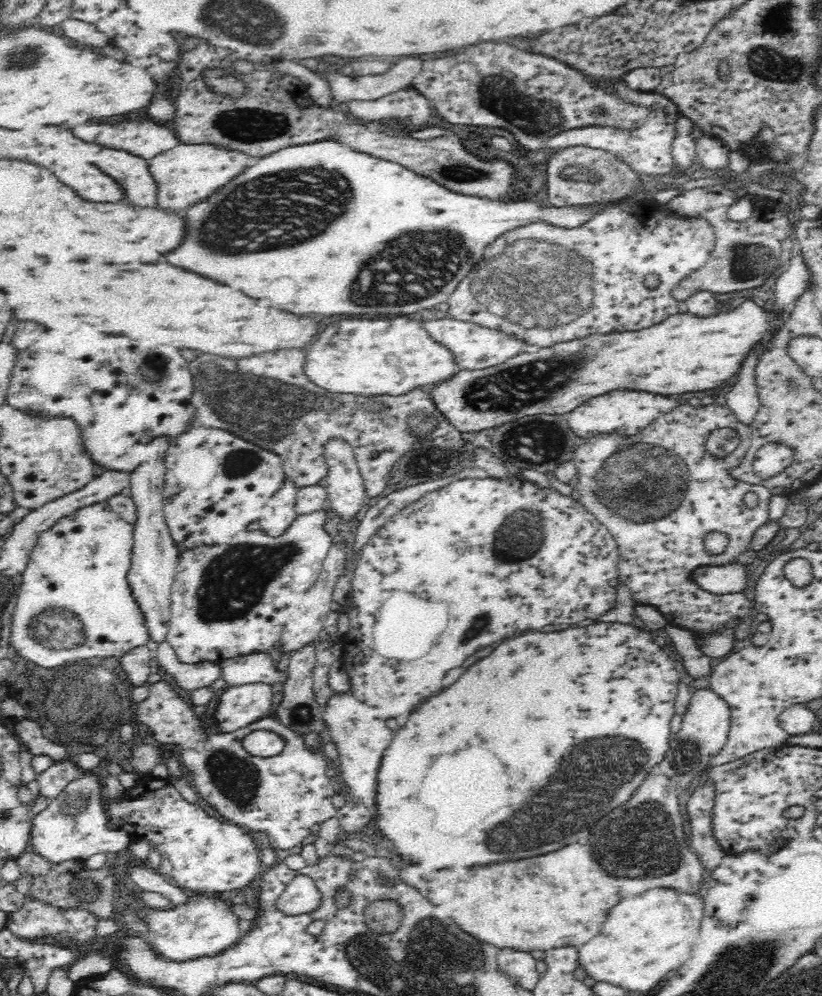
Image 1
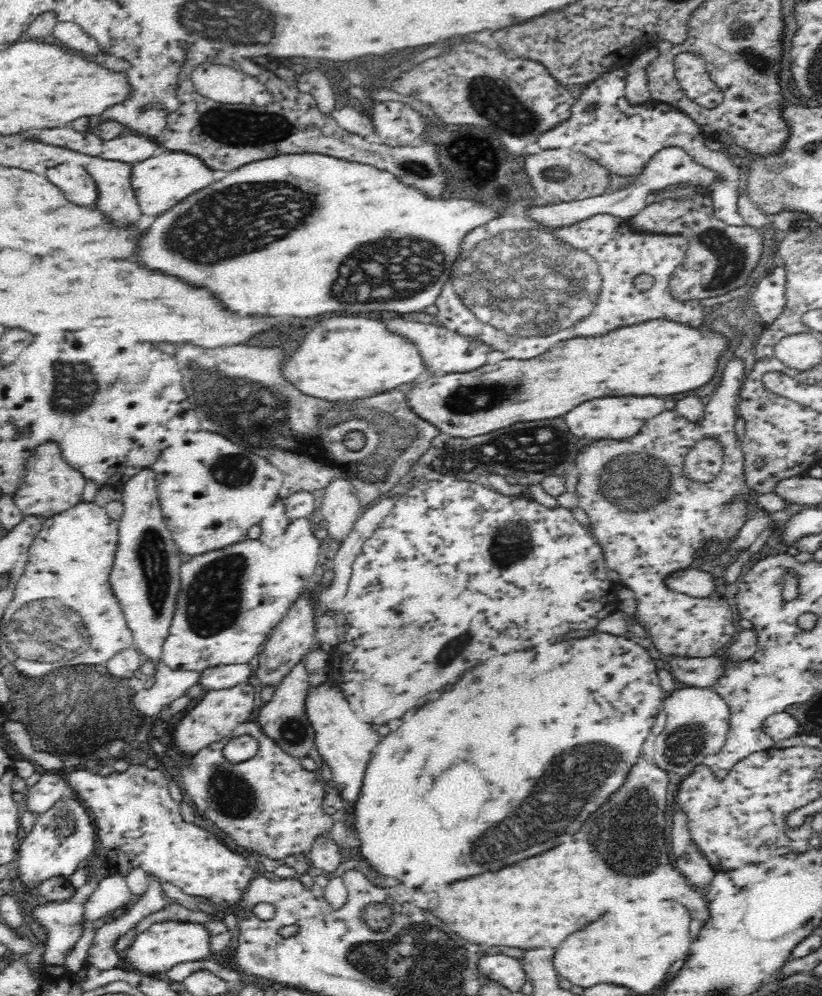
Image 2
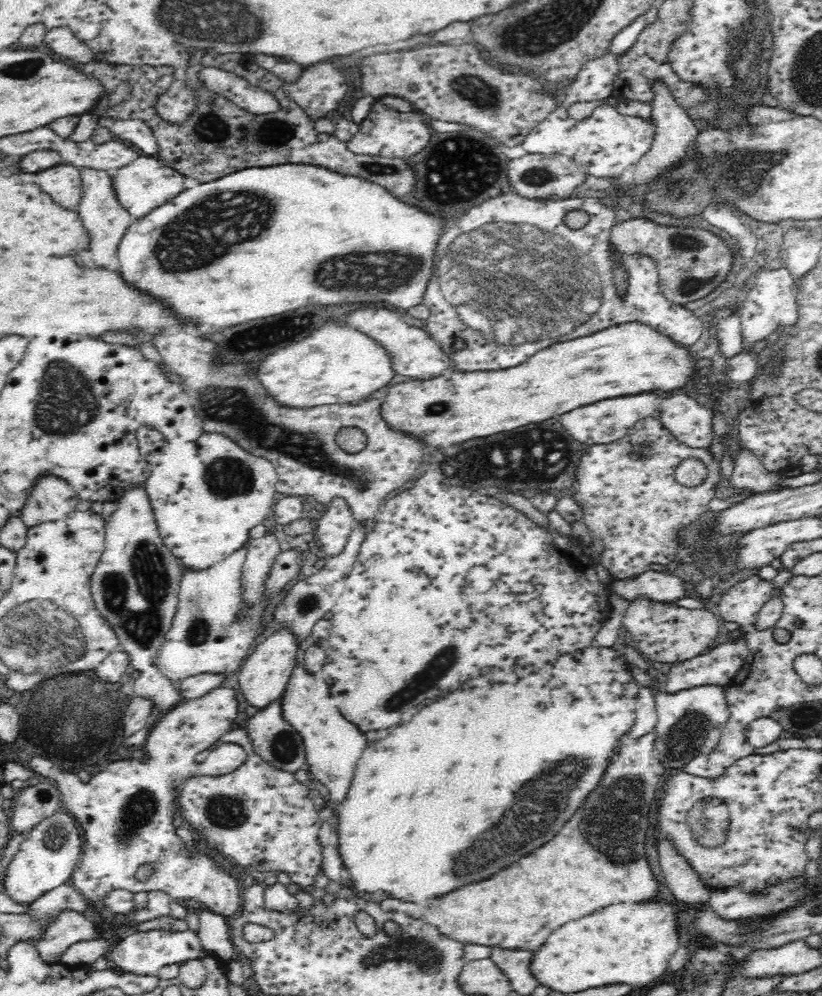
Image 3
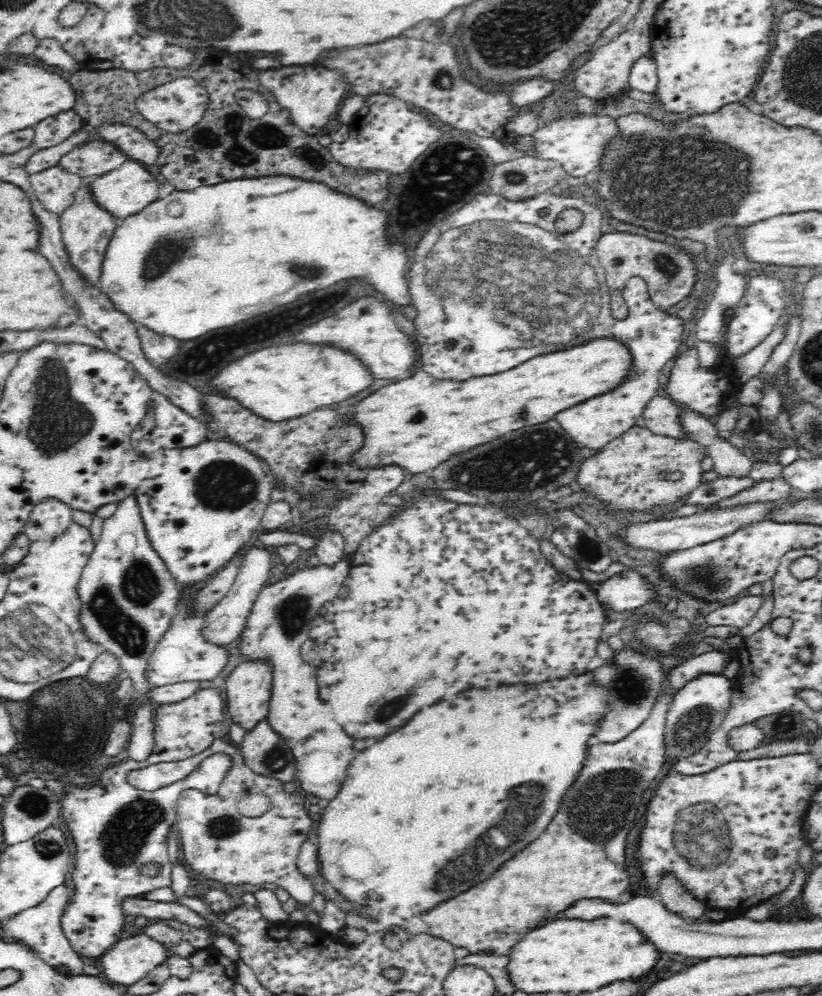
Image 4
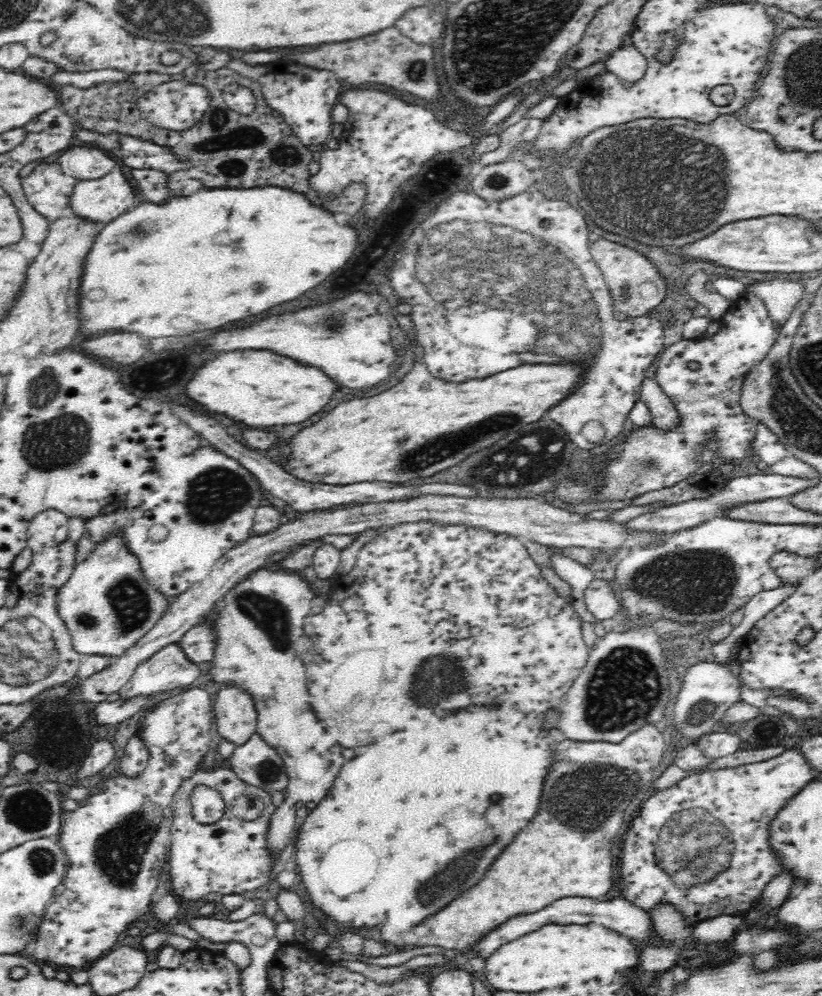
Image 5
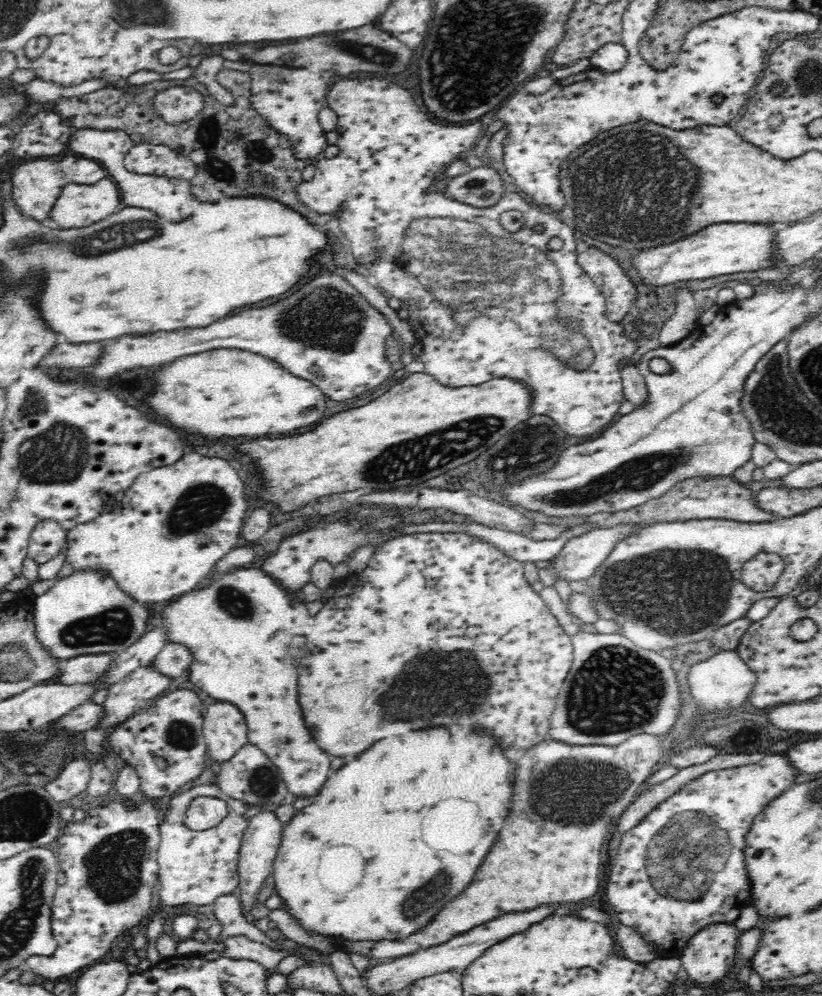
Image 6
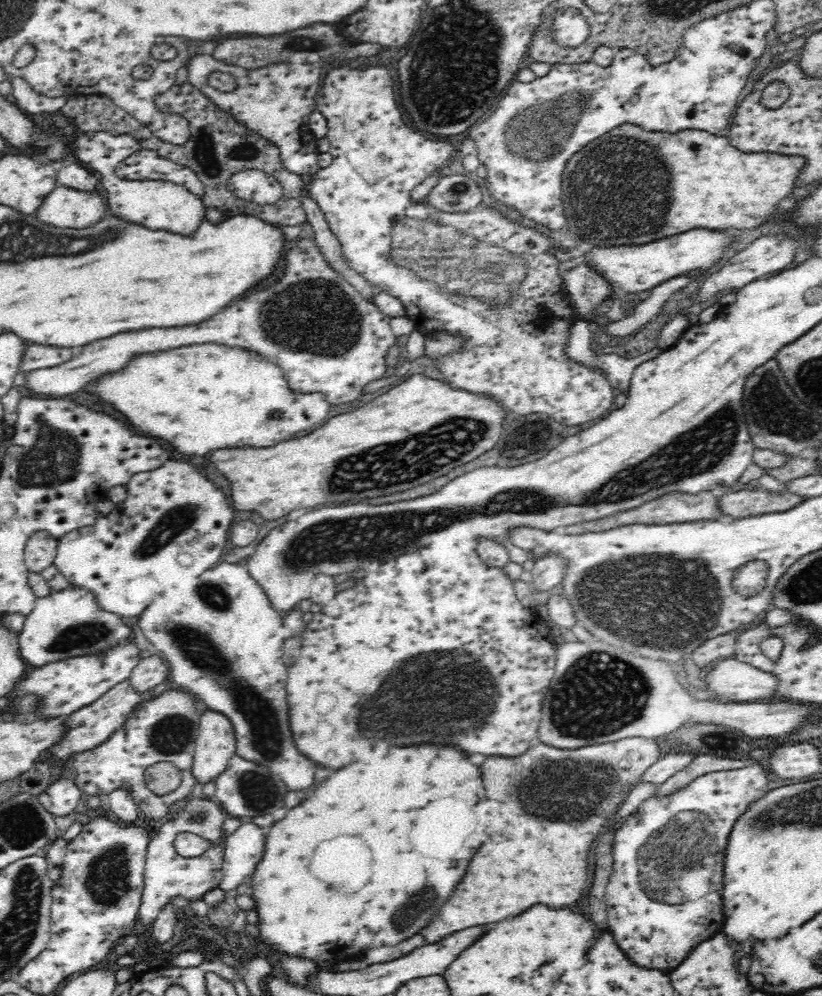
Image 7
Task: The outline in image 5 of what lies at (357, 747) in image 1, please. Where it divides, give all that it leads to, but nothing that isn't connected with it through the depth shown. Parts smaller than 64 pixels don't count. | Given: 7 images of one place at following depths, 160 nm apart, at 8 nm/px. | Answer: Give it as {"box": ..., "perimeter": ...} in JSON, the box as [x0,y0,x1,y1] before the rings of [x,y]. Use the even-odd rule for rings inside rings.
{"box":[207,568,346,854],"perimeter":[[[268,568],[259,569],[252,575],[248,576],[246,580],[236,584],[232,590],[228,590],[226,594],[224,594],[224,598],[222,598],[220,602],[216,602],[214,608],[212,608],[210,613],[207,614],[211,615],[214,611],[218,613],[218,626],[216,626],[216,629],[218,629],[218,646],[216,646],[216,656],[212,658],[212,667],[209,668],[208,674],[210,674],[210,678],[220,686],[224,686],[226,683],[240,685],[240,687],[248,689],[250,695],[254,695],[254,701],[256,701],[258,709],[257,732],[260,733],[266,739],[266,742],[270,743],[274,749],[278,750],[278,753],[284,758],[286,769],[288,769],[289,783],[284,789],[284,801],[278,806],[278,810],[276,810],[274,816],[272,816],[270,836],[268,836],[268,839],[270,839],[270,849],[280,854],[286,846],[290,836],[292,836],[292,834],[290,834],[292,828],[294,828],[296,823],[299,822],[296,817],[296,812],[298,812],[300,808],[304,808],[308,802],[320,802],[320,800],[324,800],[324,798],[330,794],[330,788],[334,786],[334,780],[338,778],[338,772],[340,772],[342,766],[346,764],[346,758],[342,756],[342,746],[340,746],[340,742],[334,740],[334,736],[332,736],[330,732],[326,732],[326,726],[324,726],[324,723],[318,719],[318,715],[314,712],[312,706],[310,706],[310,692],[308,692],[306,668],[304,668],[304,664],[302,664],[303,660],[300,660],[300,658],[296,656],[296,650],[294,650],[294,644],[304,636],[304,622],[306,621],[306,616],[312,612],[312,608],[308,608],[308,606],[312,606],[312,600],[314,600],[314,598],[316,598],[316,588],[306,580],[306,576],[300,576],[300,574],[292,572],[292,570],[288,572],[288,570],[280,569],[280,572],[268,572]]]}

